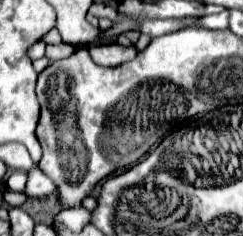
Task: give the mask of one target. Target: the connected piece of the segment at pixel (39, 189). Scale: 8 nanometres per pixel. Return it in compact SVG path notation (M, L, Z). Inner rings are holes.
M34 170L34 174L26 184L28 196L48 196L48 194L56 192L56 184L48 176L44 176L42 170ZM34 174L38 174L38 176L34 176Z

